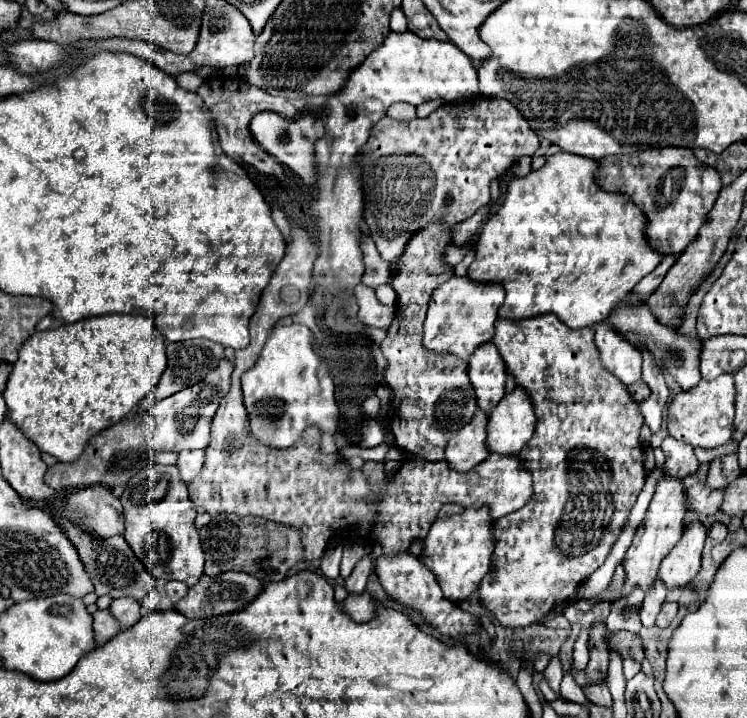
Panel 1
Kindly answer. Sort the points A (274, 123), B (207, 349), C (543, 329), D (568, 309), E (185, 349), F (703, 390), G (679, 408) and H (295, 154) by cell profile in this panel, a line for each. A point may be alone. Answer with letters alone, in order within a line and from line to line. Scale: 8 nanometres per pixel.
A H
B E
C
D
F G

